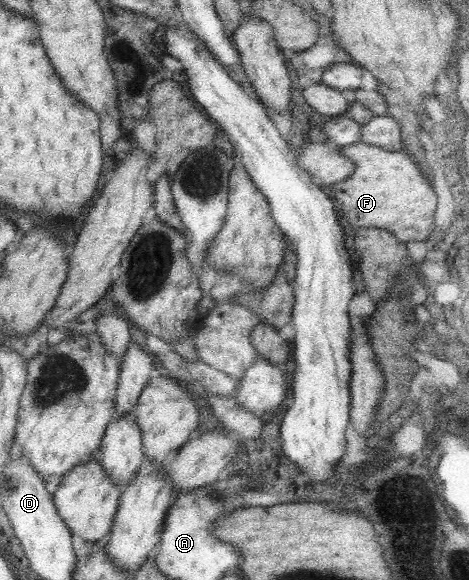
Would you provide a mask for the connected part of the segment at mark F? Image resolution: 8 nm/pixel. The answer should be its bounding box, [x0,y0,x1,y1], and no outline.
[331,142,435,243]

